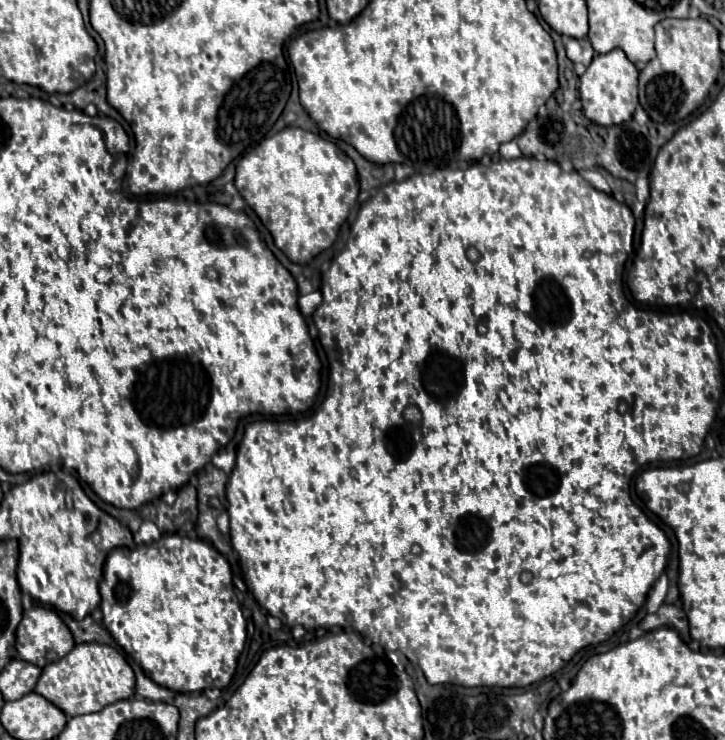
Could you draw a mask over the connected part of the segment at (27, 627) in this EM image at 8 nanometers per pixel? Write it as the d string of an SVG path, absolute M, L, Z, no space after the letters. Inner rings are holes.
M33 606L23 614L23 620L16 631L17 658L27 660L39 668L61 660L61 656L67 656L75 646L73 634L67 628L67 624L59 618L59 614L53 608L46 606Z

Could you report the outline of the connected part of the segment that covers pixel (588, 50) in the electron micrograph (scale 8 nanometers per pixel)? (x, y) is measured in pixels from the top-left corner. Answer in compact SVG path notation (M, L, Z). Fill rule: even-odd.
M571 38L569 42L567 42L567 56L569 56L569 60L573 60L573 62L581 62L581 64L585 64L585 66L589 66L591 64L591 60L593 60L593 46L591 46L591 42L589 42L589 38L581 38L581 40L575 40L575 38Z

